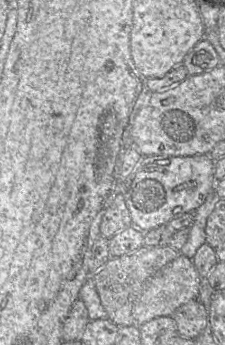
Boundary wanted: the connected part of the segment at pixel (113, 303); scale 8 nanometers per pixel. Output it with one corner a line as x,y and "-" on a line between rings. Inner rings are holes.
169,245
163,247
142,246
131,253
109,258
100,270
91,274
101,304
107,312
107,318
119,327
134,325
133,308
145,282
179,255
180,251

